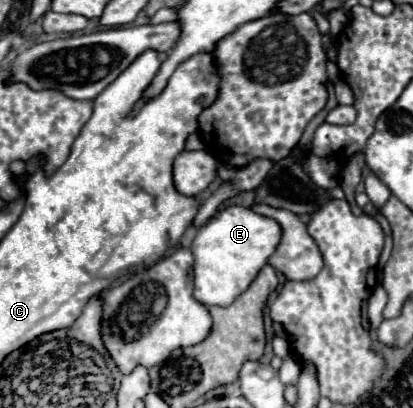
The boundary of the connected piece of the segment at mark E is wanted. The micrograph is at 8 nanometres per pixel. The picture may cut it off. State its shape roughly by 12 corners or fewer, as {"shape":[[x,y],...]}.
{"shape":[[242,206],[198,228],[192,296],[230,306],[280,226]]}

